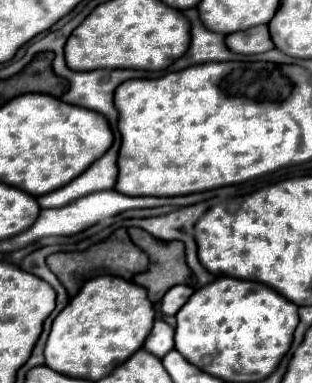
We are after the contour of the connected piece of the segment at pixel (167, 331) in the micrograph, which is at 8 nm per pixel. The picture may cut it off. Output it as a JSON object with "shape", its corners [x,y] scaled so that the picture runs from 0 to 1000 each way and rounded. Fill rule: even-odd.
{"shape":[[[503,836],[465,888],[465,914],[497,924],[503,935],[522,935],[542,914],[554,914],[554,851],[522,836]]]}

